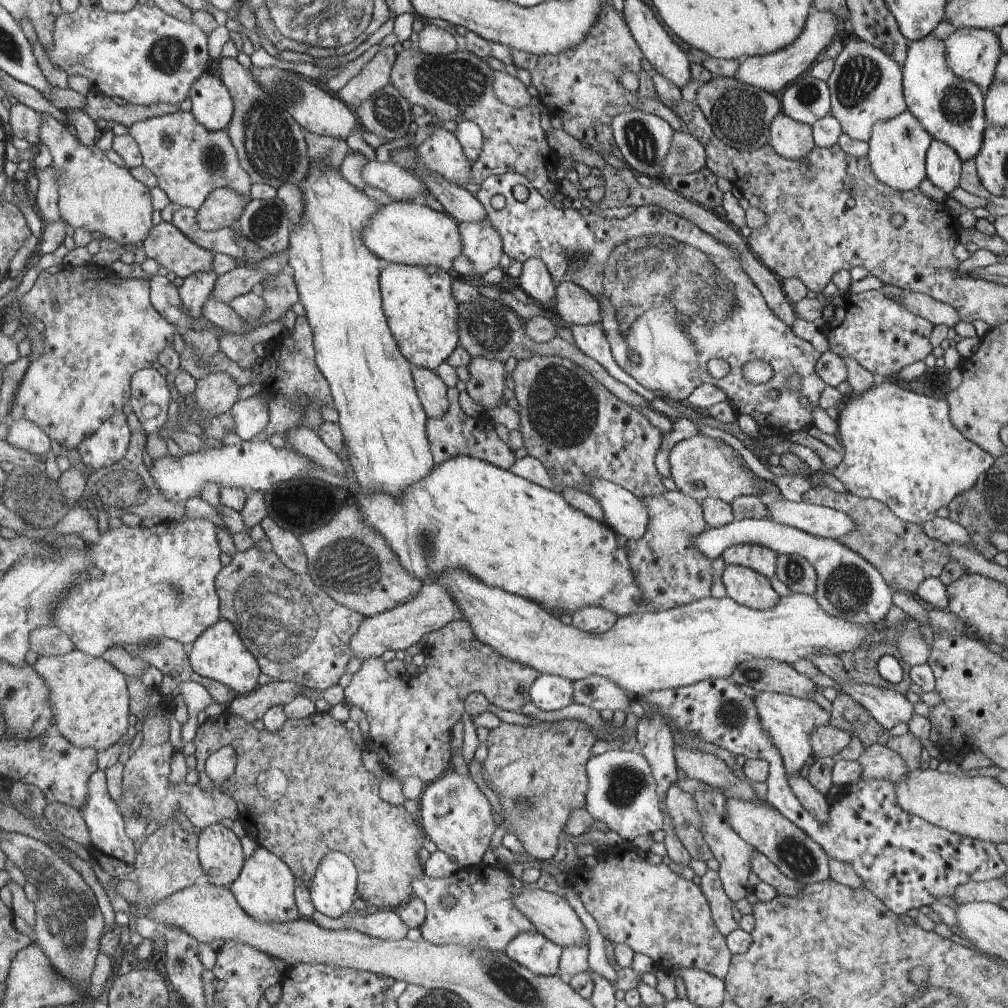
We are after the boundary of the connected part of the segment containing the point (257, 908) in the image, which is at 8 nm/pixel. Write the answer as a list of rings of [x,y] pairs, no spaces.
[[[258,845],[244,870],[231,884],[230,888],[237,897],[241,908],[244,909],[253,919],[268,921],[269,923],[285,923],[298,918],[297,900],[294,900],[294,876],[292,869],[273,852]]]

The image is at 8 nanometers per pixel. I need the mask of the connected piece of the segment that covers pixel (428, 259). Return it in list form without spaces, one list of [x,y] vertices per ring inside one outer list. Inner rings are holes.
[[[396,201],[383,206],[369,221],[363,241],[384,264],[434,266],[449,272],[454,258],[463,252],[458,222],[450,214],[432,209],[424,201]]]

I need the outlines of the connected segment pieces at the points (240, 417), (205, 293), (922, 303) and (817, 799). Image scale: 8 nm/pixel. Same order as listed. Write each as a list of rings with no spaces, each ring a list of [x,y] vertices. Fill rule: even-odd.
[[[262,396],[240,399],[231,408],[235,432],[239,440],[247,441],[259,435],[269,423],[269,403]]]
[[[214,269],[195,272],[183,280],[183,284],[179,287],[179,295],[193,319],[202,321],[203,304],[211,296],[216,281],[217,275]]]
[[[904,291],[901,295],[889,293],[891,299],[896,299],[900,305],[906,307],[915,315],[925,318],[933,326],[946,325],[952,328],[961,320],[955,308],[937,301],[924,293]]]
[[[786,773],[789,779],[790,788],[797,796],[803,808],[816,815],[820,822],[828,823],[829,803],[827,796],[824,796],[809,780],[800,773]]]

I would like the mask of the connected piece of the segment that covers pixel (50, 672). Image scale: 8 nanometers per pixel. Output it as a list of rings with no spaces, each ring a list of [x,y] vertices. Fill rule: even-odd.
[[[74,649],[71,653],[67,655],[42,655],[39,656],[36,663],[34,664],[34,668],[43,676],[43,679],[47,682],[47,687],[49,688],[49,700],[51,707],[53,708],[54,716],[55,716],[55,732],[60,733],[62,736],[67,737],[74,745],[77,745],[80,748],[93,748],[98,751],[104,751],[107,748],[110,748],[113,744],[116,744],[124,734],[126,734],[126,730],[128,730],[128,724],[132,724],[133,722],[128,722],[128,716],[130,716],[130,708],[131,700],[128,700],[128,689],[126,688],[126,676],[124,676],[120,671],[118,671],[112,664],[110,664],[107,660],[104,660],[102,657],[93,657],[92,655],[87,655],[78,649]]]

